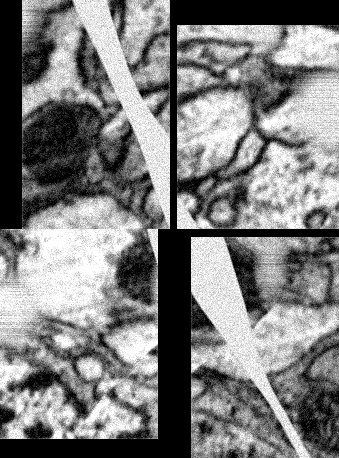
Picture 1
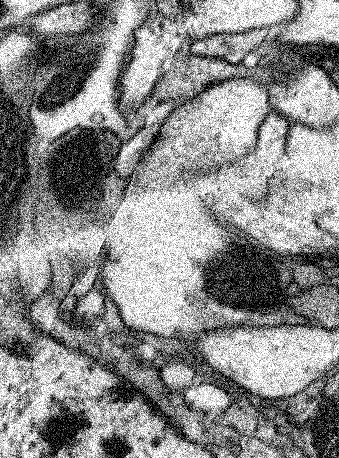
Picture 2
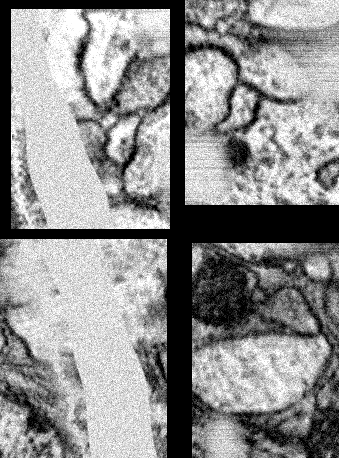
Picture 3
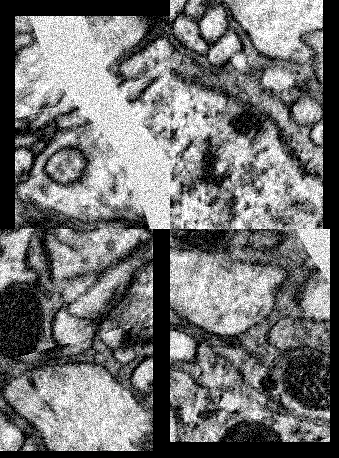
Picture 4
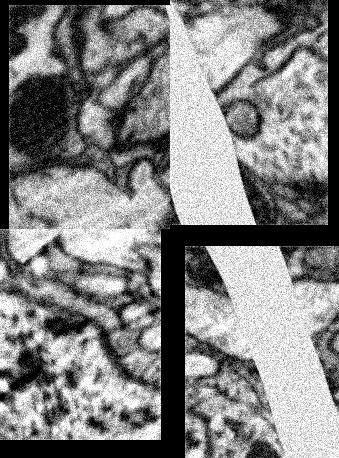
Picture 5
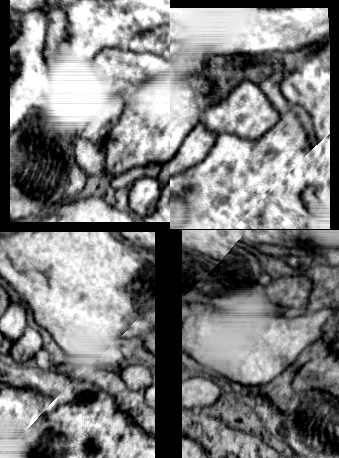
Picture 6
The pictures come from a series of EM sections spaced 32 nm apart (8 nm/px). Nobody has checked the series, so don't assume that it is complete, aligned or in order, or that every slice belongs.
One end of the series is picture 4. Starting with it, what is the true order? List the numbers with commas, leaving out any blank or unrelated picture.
4, 5, 6, 1, 2, 3

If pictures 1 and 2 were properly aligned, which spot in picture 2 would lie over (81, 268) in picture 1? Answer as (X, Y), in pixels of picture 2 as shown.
(162, 274)

